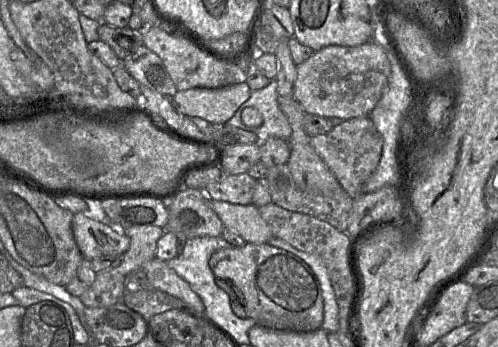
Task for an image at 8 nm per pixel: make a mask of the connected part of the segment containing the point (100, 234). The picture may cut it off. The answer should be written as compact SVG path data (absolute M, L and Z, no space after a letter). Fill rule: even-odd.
M83 212L74 213L72 230L82 256L89 260L97 256L122 256L130 245L127 234L117 232Z

